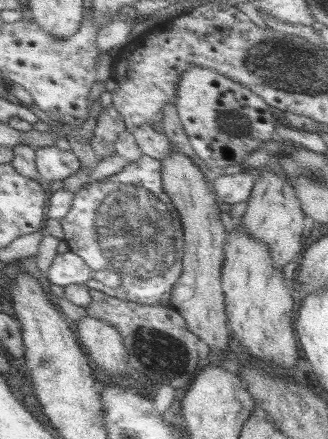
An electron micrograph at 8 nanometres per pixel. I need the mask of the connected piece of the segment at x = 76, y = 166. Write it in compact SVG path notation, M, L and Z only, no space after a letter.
M57 146L36 149L35 154L35 166L41 178L48 182L62 181L81 169L78 158L71 151L65 152Z

